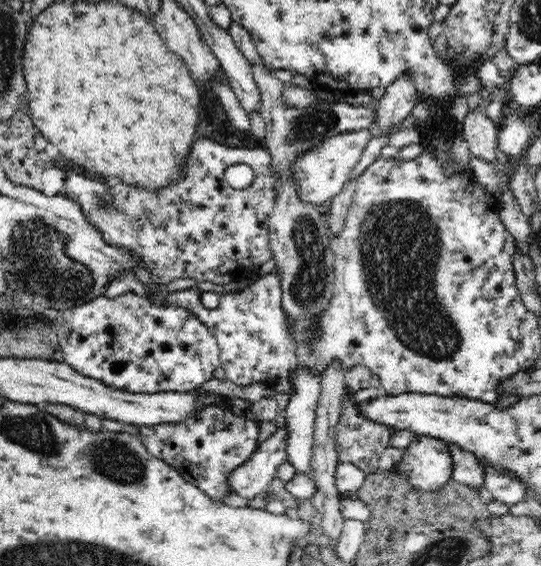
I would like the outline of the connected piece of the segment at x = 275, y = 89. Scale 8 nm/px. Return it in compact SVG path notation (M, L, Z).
M234 24L228 29L236 41L242 54L252 63L252 71L259 89L259 106L266 134L264 147L269 155L270 175L273 179L274 193L273 206L270 215L270 242L274 248L280 272L284 276L284 307L290 316L296 316L294 330L298 338L312 332L311 321L317 311L325 309L330 296L333 294L334 255L330 251L330 238L333 234L330 224L320 215L318 205L304 199L298 184L296 165L298 159L310 153L335 135L347 131L369 130L376 121L378 122L378 107L368 107L366 104L352 105L346 101L338 101L333 105L316 105L306 107L304 113L298 113L296 108L291 108L283 98L284 84L270 73L270 69L260 62L256 55L256 48L247 35L245 29Z

